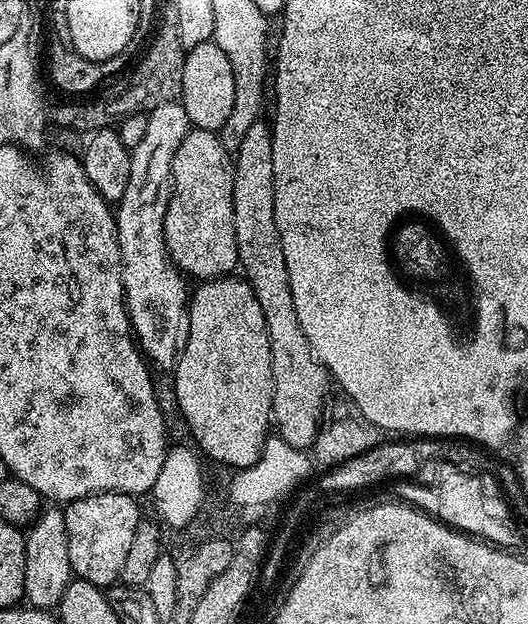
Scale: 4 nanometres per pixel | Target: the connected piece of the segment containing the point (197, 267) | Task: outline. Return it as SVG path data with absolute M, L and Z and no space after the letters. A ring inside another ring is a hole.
M193 128L180 141L180 149L172 157L170 174L170 200L164 213L164 241L174 266L183 276L194 281L220 279L231 274L239 266L236 225L232 213L232 189L234 188L234 160L232 152L224 149L219 132Z

